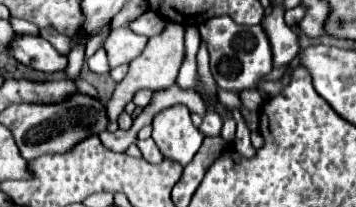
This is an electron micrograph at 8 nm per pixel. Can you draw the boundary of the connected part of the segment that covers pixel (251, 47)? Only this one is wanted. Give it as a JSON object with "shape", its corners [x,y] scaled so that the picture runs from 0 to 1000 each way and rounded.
{"shape":[[[610,77],[610,87],[593,87],[576,116],[565,116],[559,155],[587,242],[593,357],[621,425],[649,435],[660,454],[677,435],[694,435],[694,425],[722,425],[733,367],[744,367],[744,357],[756,357],[756,338],[767,338],[761,213],[756,213],[756,184],[733,116],[677,126],[677,116],[660,116],[643,77]]]}

